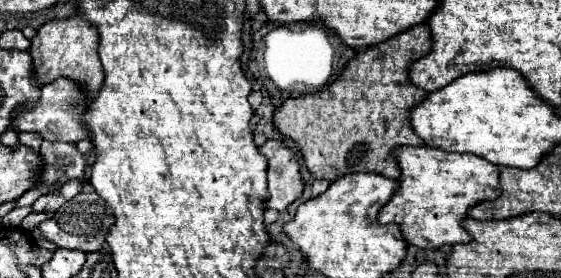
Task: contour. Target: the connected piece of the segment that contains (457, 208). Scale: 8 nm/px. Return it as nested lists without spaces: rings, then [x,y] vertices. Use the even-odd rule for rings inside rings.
[[[400,146],[394,150],[400,164],[400,188],[392,200],[380,210],[380,224],[398,224],[408,244],[418,248],[440,248],[452,244],[472,242],[462,228],[468,210],[480,202],[496,200],[500,196],[498,166],[482,160],[476,154],[454,154],[432,146]]]

